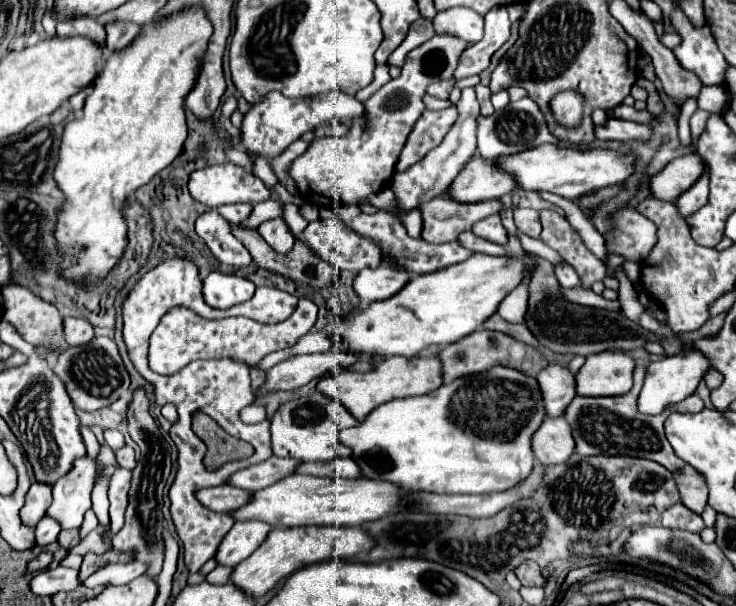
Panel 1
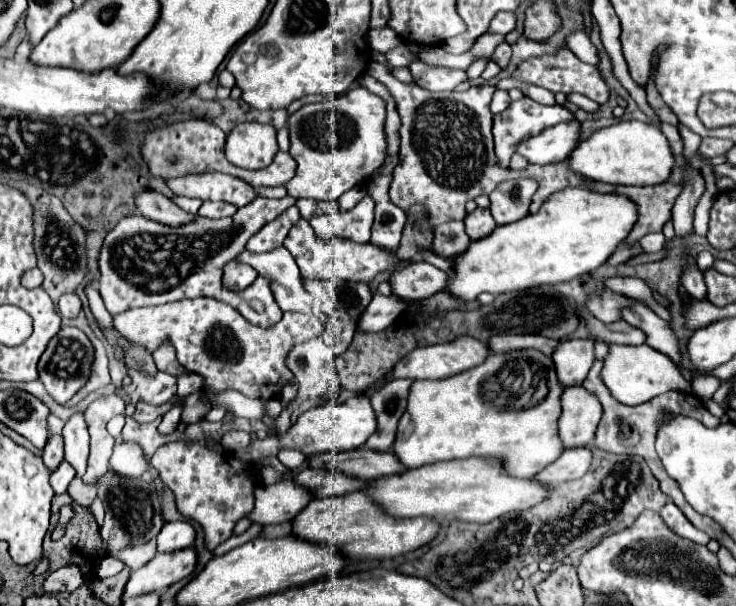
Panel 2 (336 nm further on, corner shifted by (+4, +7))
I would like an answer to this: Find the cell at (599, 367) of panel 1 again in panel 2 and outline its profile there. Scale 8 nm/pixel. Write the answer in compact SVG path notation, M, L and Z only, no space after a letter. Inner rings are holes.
M609 345L609 353L603 359L601 379L611 395L623 405L639 405L663 391L691 391L691 383L683 379L677 365L663 353L655 351L649 345Z

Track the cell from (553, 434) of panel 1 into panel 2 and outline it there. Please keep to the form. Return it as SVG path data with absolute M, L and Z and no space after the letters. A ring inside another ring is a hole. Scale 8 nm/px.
M567 387L561 395L561 417L557 419L557 435L565 449L593 443L597 423L601 419L601 403L583 387Z

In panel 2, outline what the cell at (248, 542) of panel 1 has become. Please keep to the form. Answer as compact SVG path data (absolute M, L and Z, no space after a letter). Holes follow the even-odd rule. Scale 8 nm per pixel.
M293 479L261 485L255 493L255 507L247 513L247 519L255 525L275 525L293 519L305 503L311 501L311 493L293 483Z

